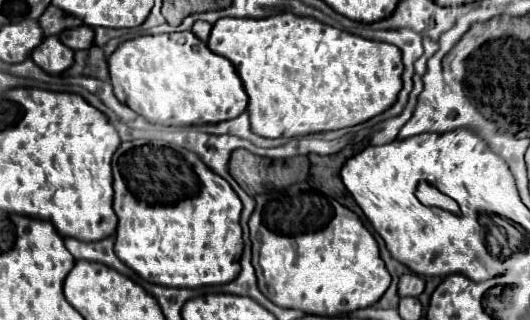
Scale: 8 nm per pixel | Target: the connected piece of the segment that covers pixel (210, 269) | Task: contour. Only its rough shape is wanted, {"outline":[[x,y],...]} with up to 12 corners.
{"outline":[[161,140],[113,154],[115,254],[199,288],[241,272],[241,200]]}

